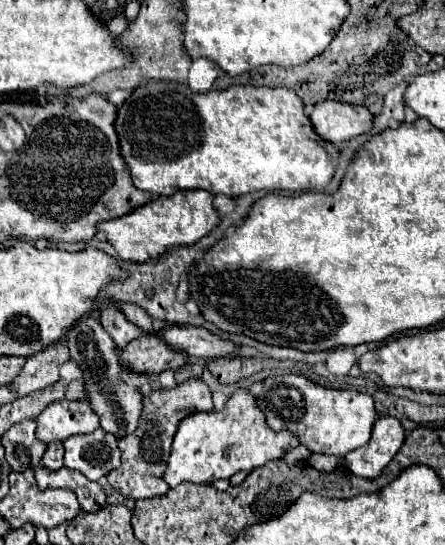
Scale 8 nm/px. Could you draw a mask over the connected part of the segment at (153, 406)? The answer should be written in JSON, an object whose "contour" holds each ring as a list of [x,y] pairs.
{"contour":[[[189,378],[187,382],[183,382],[171,390],[151,392],[143,400],[145,400],[145,408],[143,408],[143,414],[139,418],[141,428],[135,434],[127,434],[119,440],[121,466],[107,474],[109,484],[115,490],[119,490],[123,496],[129,496],[133,500],[159,496],[159,494],[165,494],[169,490],[169,486],[163,482],[161,474],[163,474],[163,468],[167,466],[167,458],[171,452],[171,442],[175,436],[177,424],[191,412],[213,410],[211,390],[199,378]]]}

